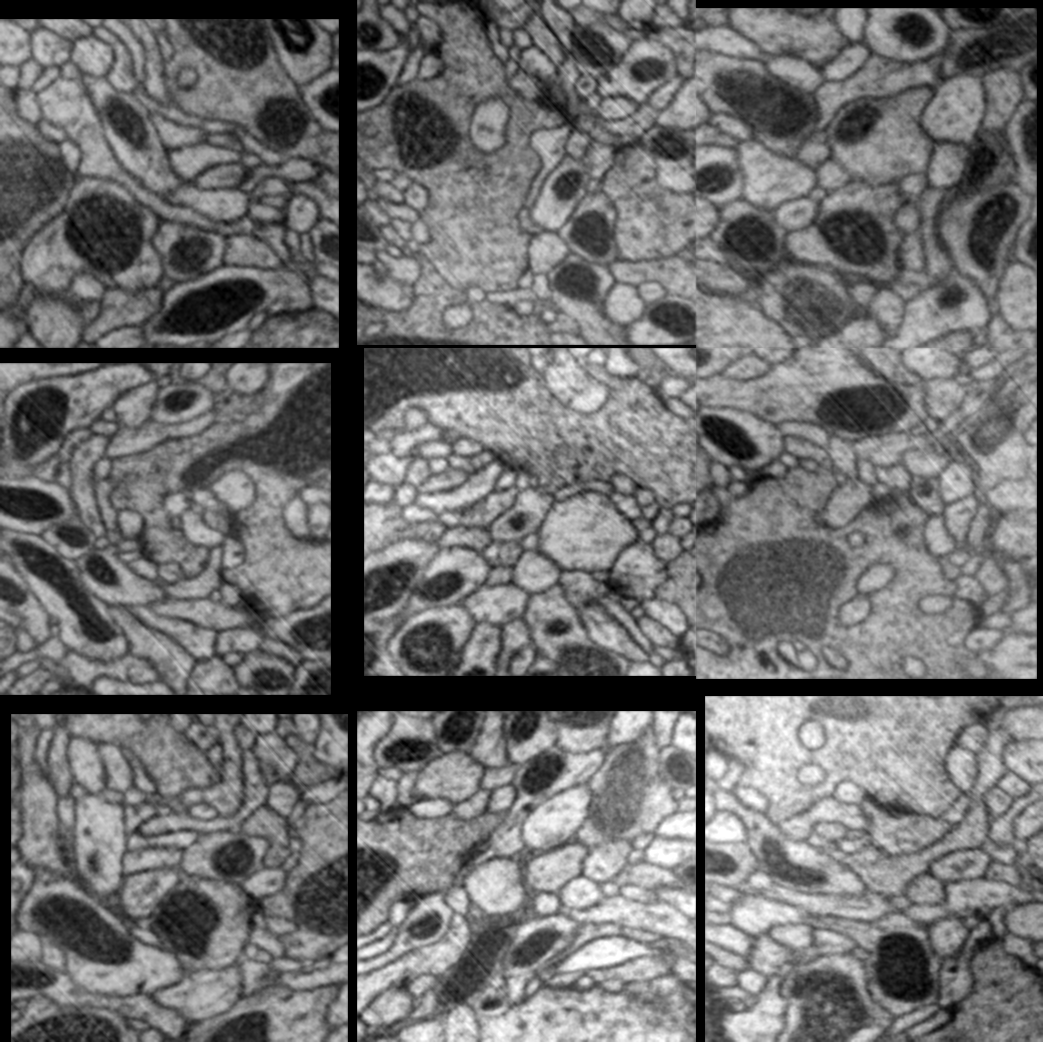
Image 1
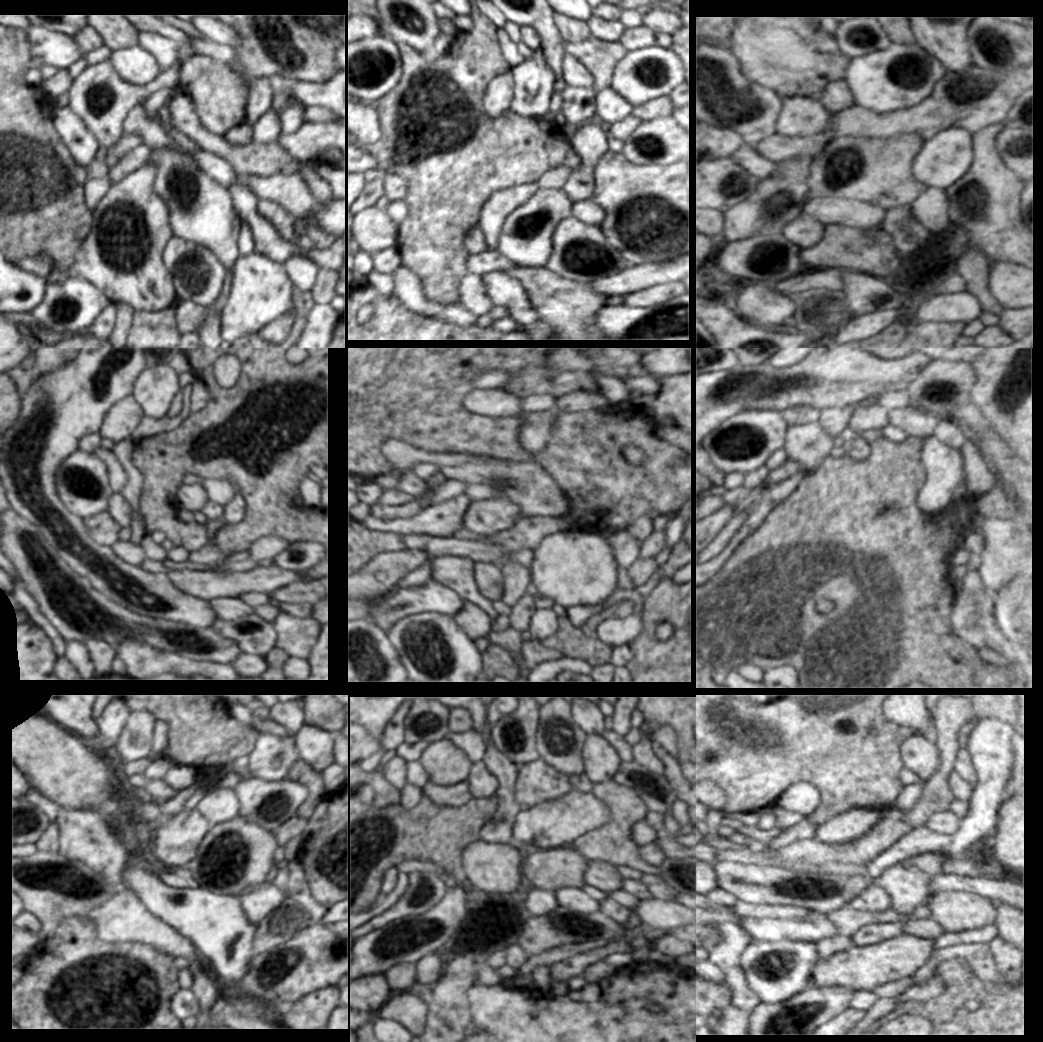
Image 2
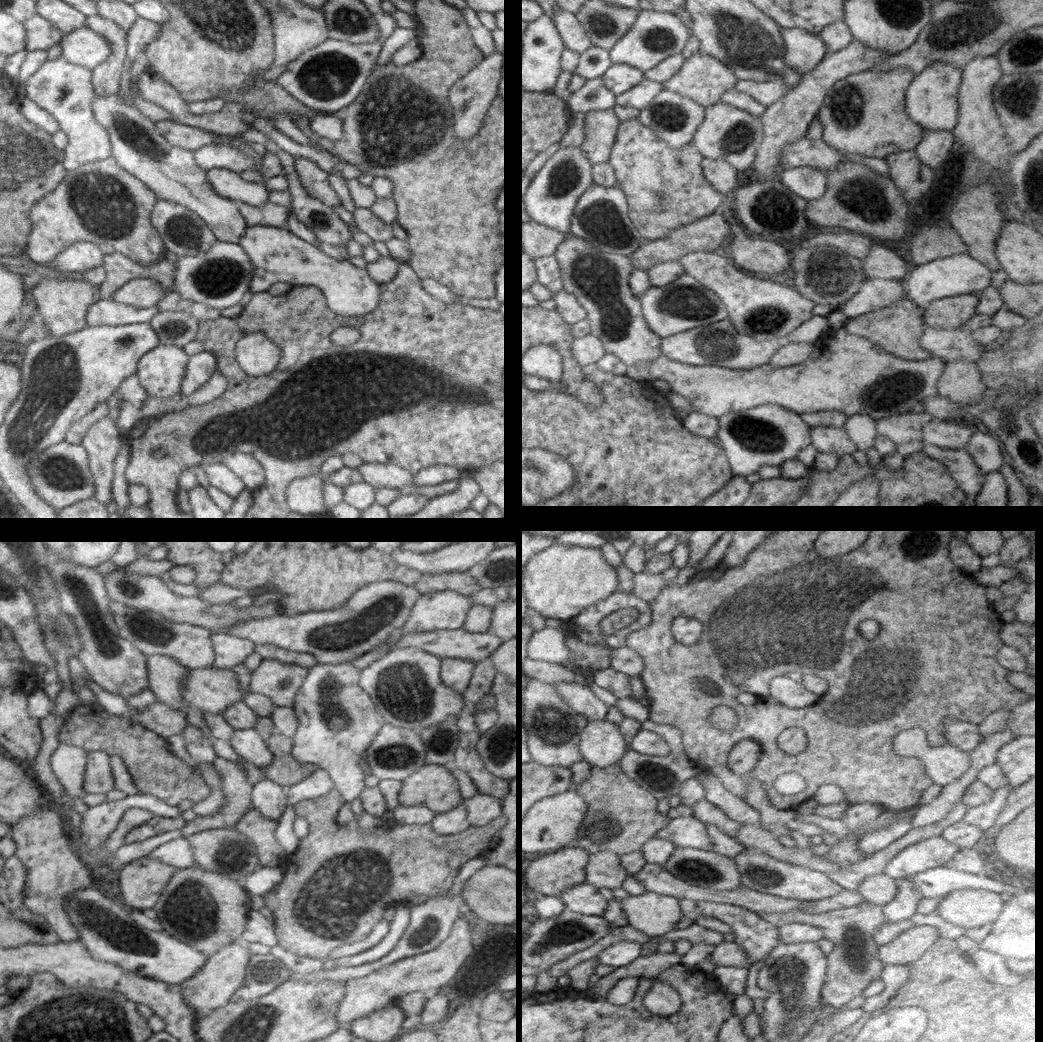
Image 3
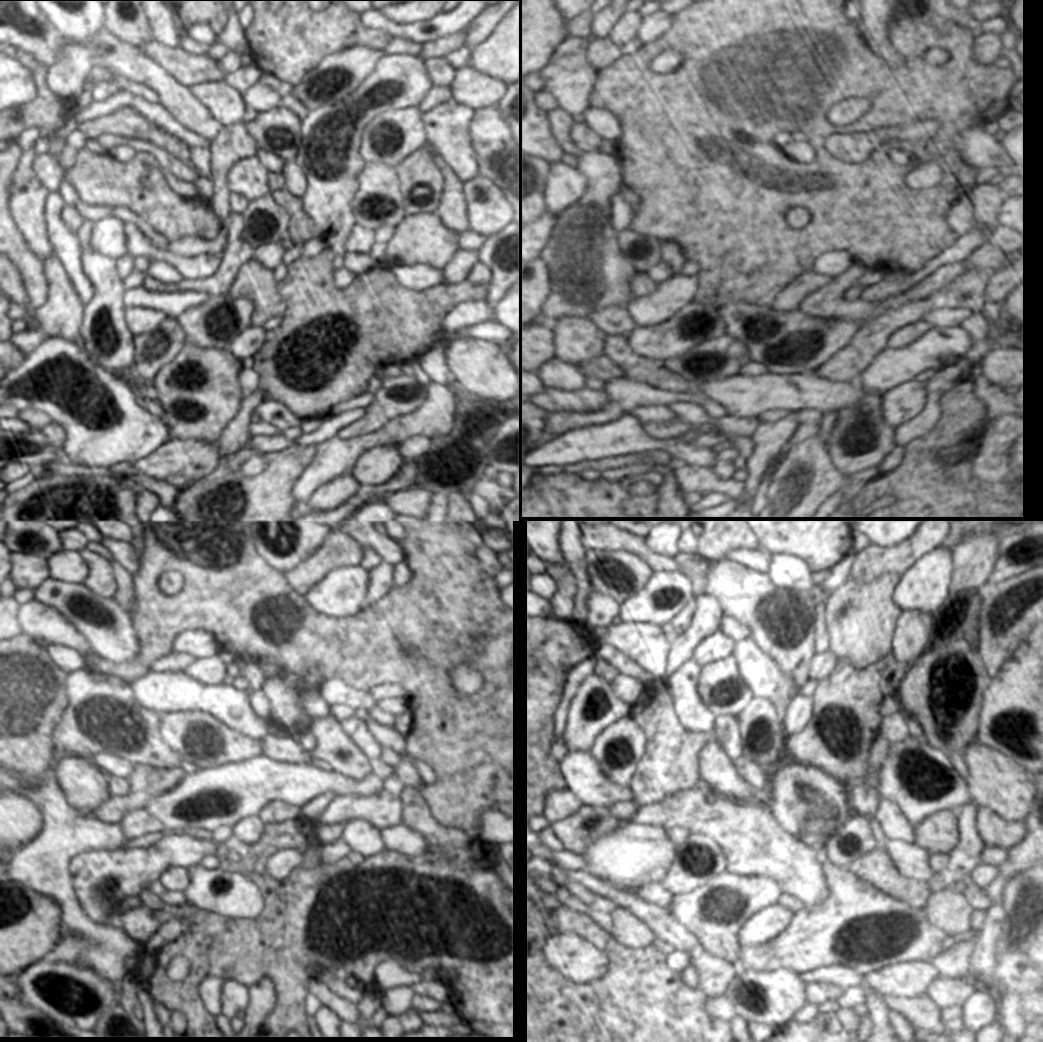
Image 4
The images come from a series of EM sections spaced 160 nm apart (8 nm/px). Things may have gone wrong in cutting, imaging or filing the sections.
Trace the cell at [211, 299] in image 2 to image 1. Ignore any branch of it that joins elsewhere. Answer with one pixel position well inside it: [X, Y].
[188, 254]

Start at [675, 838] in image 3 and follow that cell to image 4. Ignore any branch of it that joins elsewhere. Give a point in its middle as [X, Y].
[679, 290]

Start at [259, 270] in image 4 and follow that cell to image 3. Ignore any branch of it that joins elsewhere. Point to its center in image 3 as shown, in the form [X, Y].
[261, 830]

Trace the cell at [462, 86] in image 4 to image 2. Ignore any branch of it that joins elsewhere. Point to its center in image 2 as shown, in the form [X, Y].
[516, 576]

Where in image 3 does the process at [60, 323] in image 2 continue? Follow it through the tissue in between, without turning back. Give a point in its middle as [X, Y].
[80, 256]

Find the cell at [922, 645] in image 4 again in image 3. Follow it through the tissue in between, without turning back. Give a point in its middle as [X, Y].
[933, 150]

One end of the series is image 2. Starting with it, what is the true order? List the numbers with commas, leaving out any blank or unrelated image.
2, 3, 1, 4

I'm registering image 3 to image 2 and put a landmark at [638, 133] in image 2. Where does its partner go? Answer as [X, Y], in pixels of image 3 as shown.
[647, 102]

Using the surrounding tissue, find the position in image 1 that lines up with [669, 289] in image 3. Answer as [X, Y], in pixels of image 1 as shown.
[650, 307]

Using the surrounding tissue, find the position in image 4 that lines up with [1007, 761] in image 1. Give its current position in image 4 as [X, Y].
[1008, 222]

